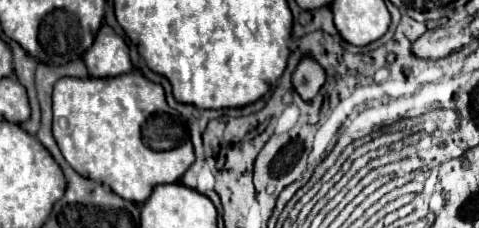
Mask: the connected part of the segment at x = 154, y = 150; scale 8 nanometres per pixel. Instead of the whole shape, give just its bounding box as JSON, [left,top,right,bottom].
[54,71,194,203]

